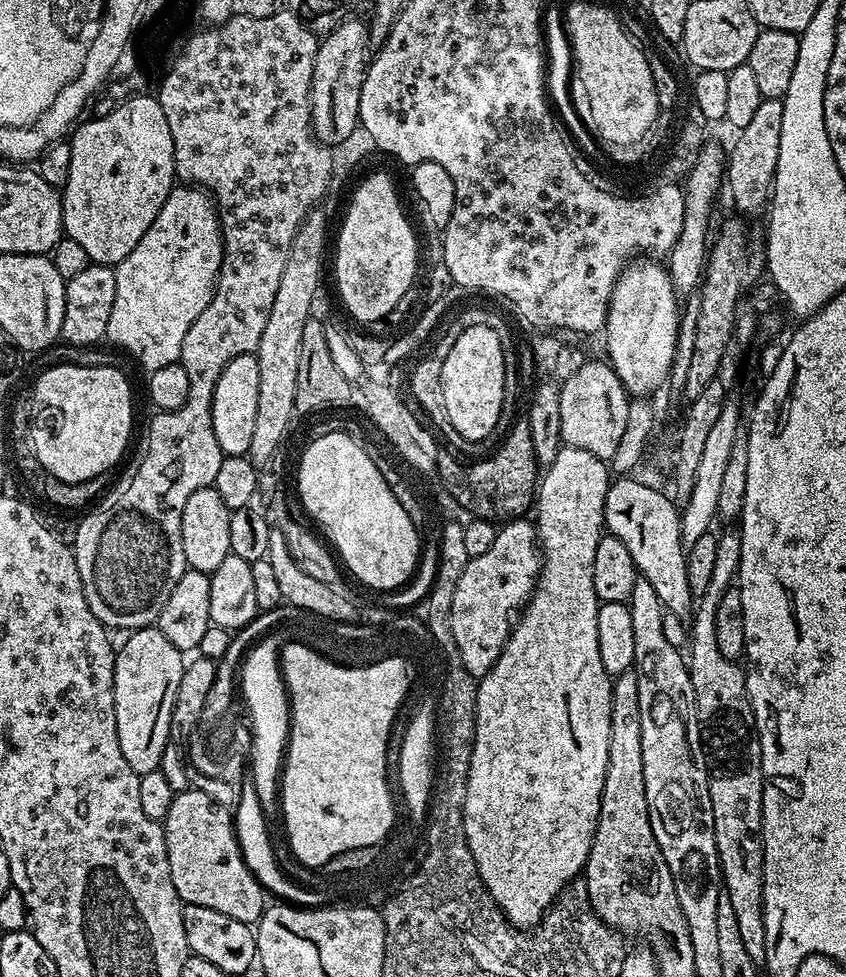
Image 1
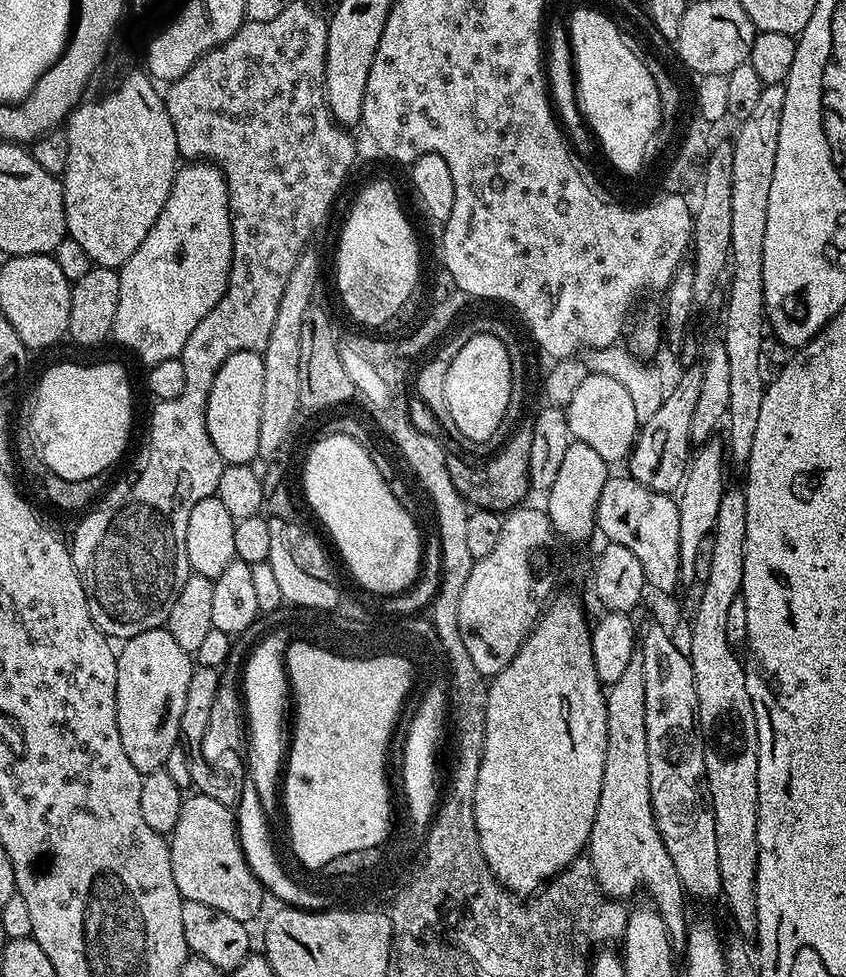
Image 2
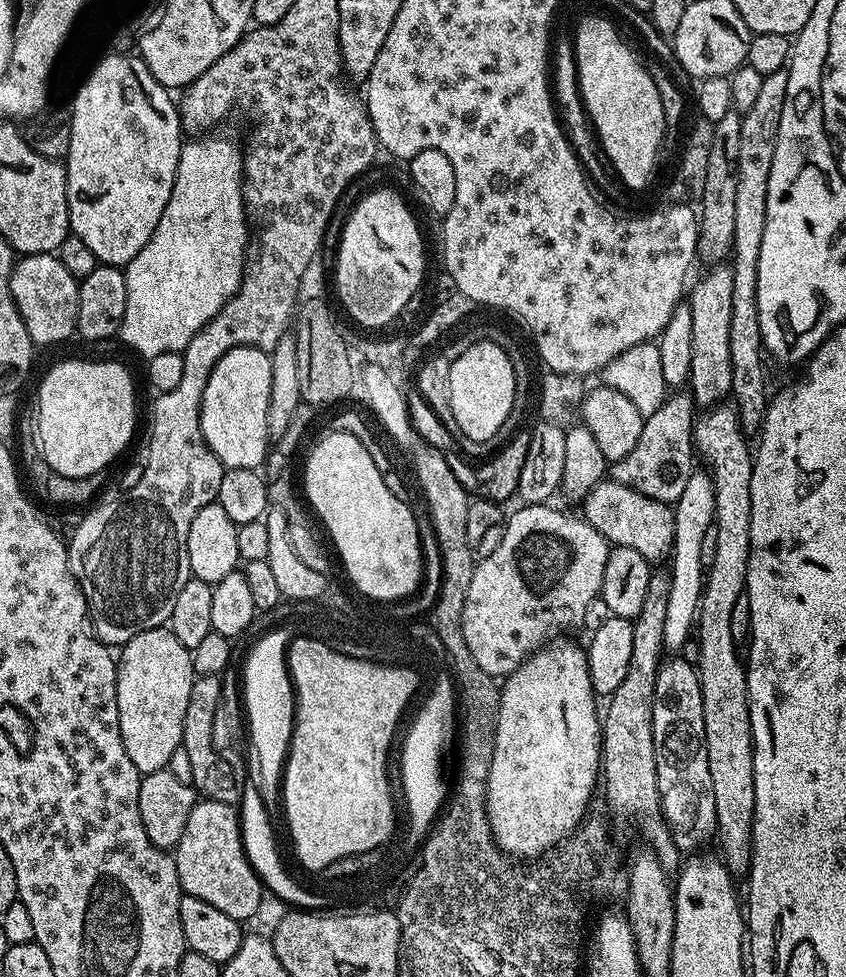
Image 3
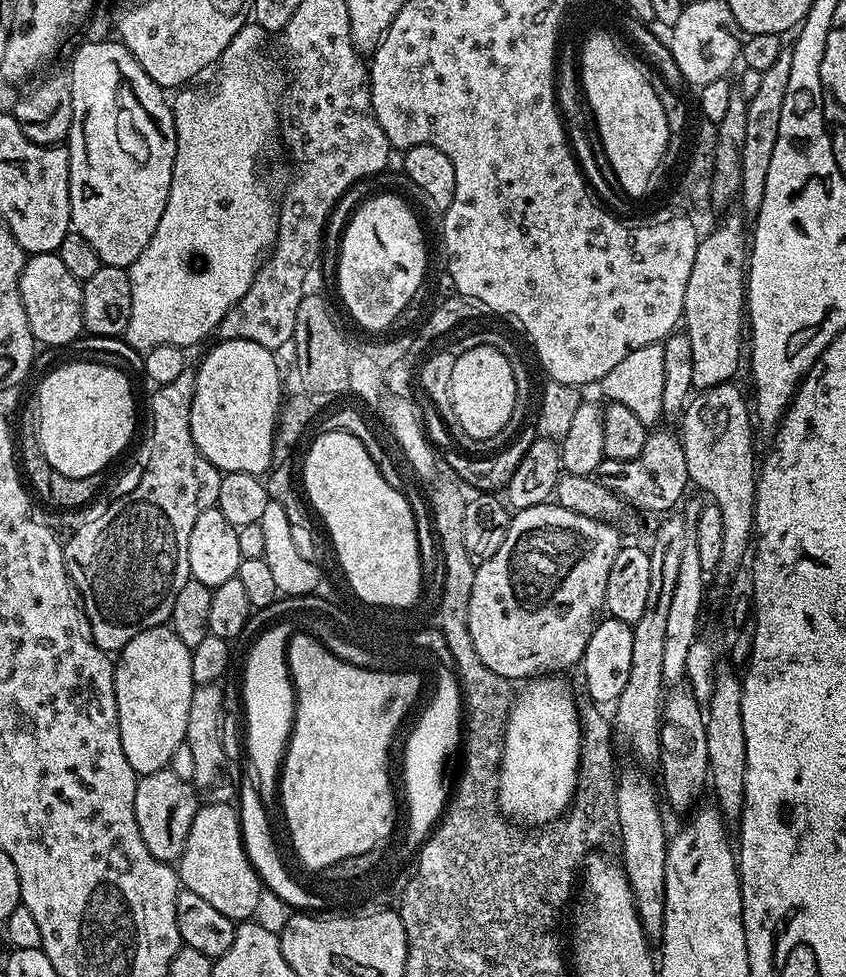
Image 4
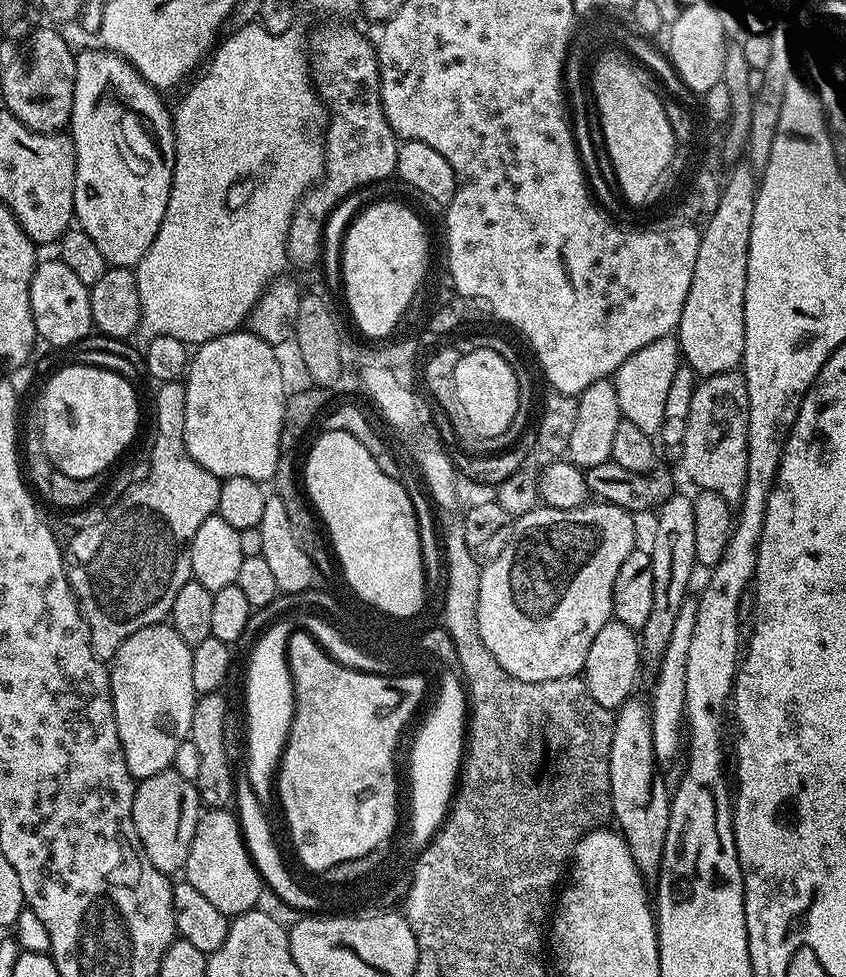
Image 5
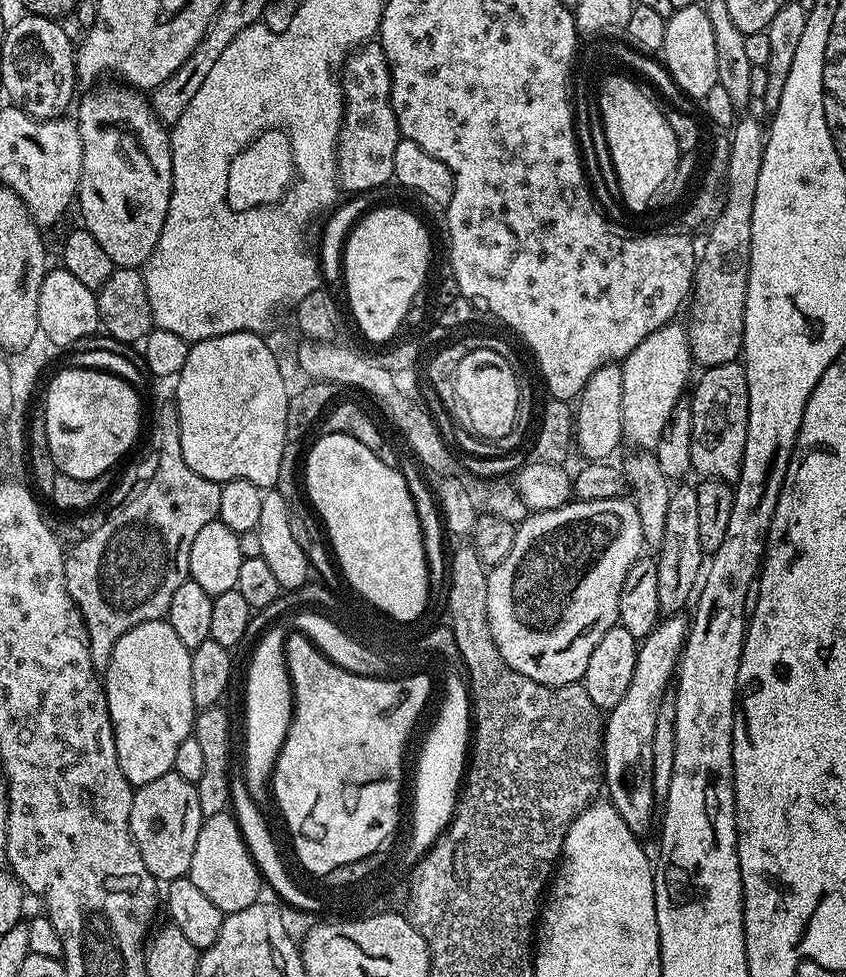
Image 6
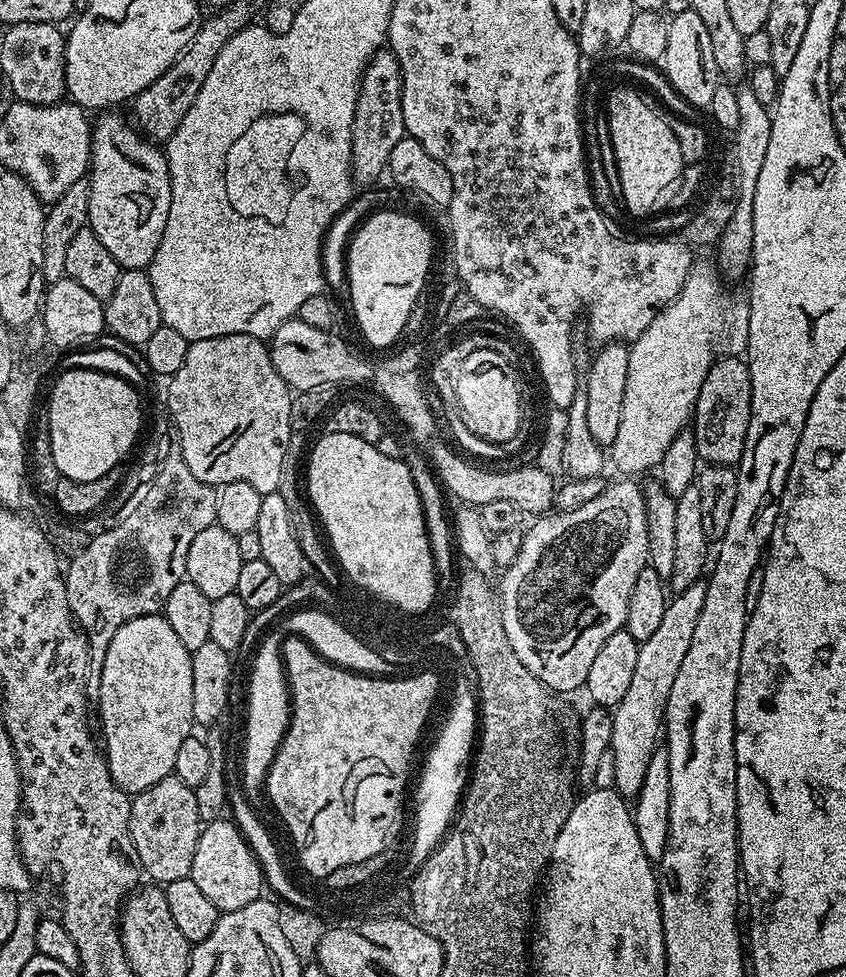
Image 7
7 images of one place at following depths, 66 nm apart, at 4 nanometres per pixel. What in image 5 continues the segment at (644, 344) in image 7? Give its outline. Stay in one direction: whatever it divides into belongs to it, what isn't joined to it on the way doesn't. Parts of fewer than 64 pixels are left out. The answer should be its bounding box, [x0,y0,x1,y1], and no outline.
[614,336,682,434]

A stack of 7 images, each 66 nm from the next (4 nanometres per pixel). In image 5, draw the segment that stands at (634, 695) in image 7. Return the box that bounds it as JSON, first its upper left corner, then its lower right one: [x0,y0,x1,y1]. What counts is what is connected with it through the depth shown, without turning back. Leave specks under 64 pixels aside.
[610,698,670,882]

